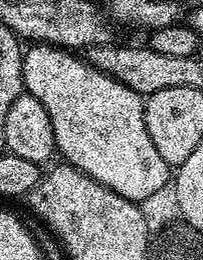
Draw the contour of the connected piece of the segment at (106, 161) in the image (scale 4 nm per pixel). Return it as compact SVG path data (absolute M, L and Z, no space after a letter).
M34 43L21 58L21 83L51 114L60 159L123 198L142 202L171 180L171 166L159 158L147 134L145 105L135 90L99 71L88 59L51 44Z

